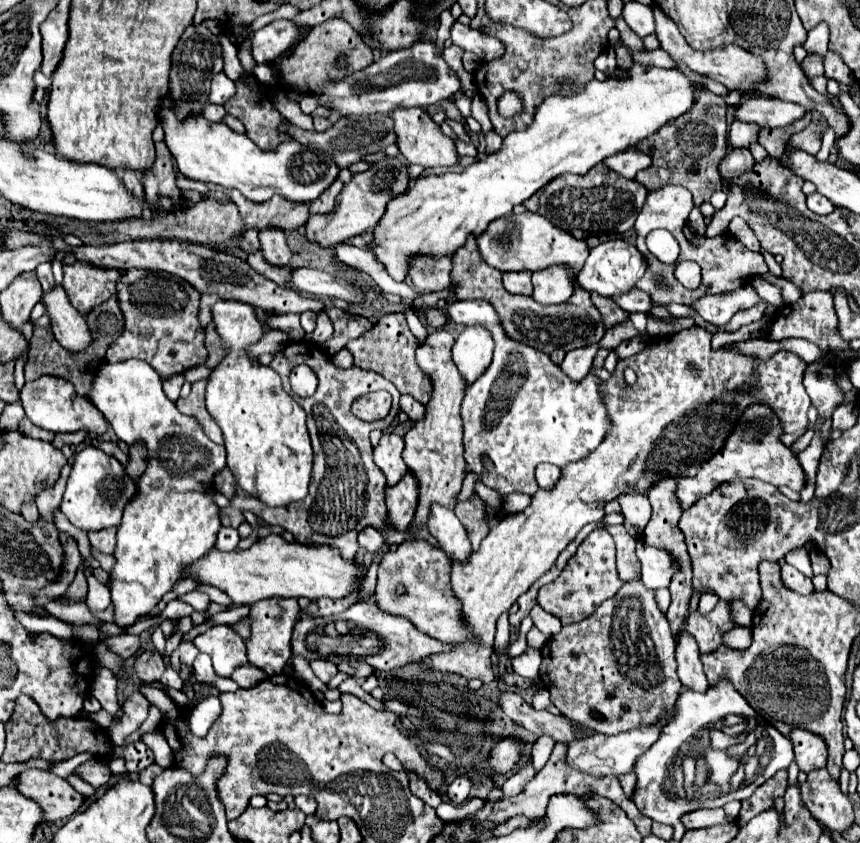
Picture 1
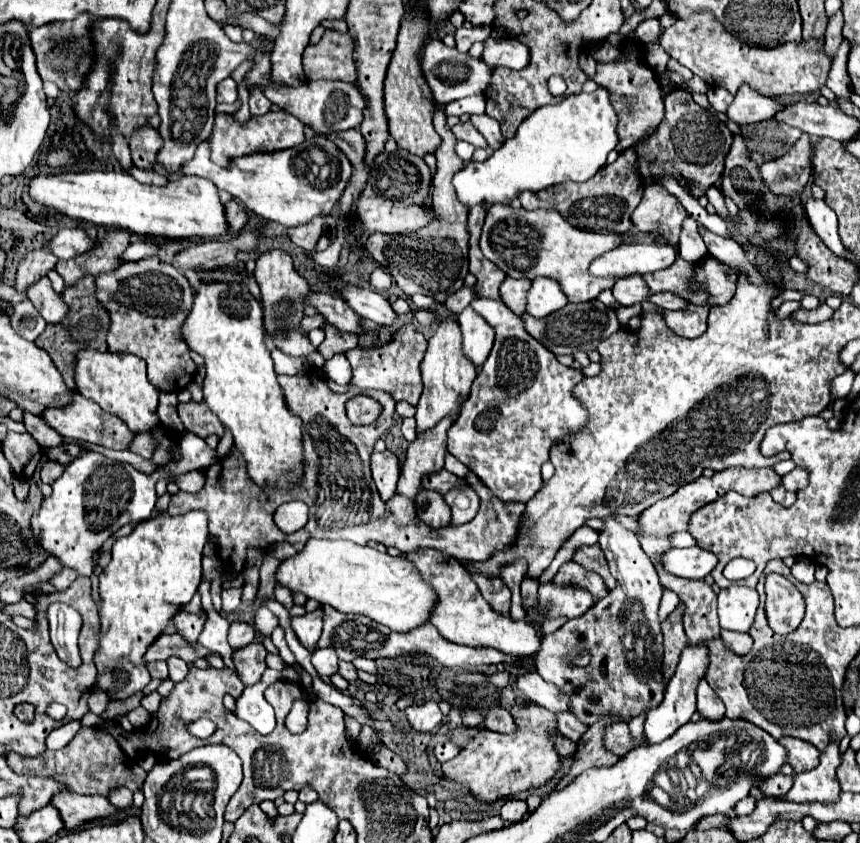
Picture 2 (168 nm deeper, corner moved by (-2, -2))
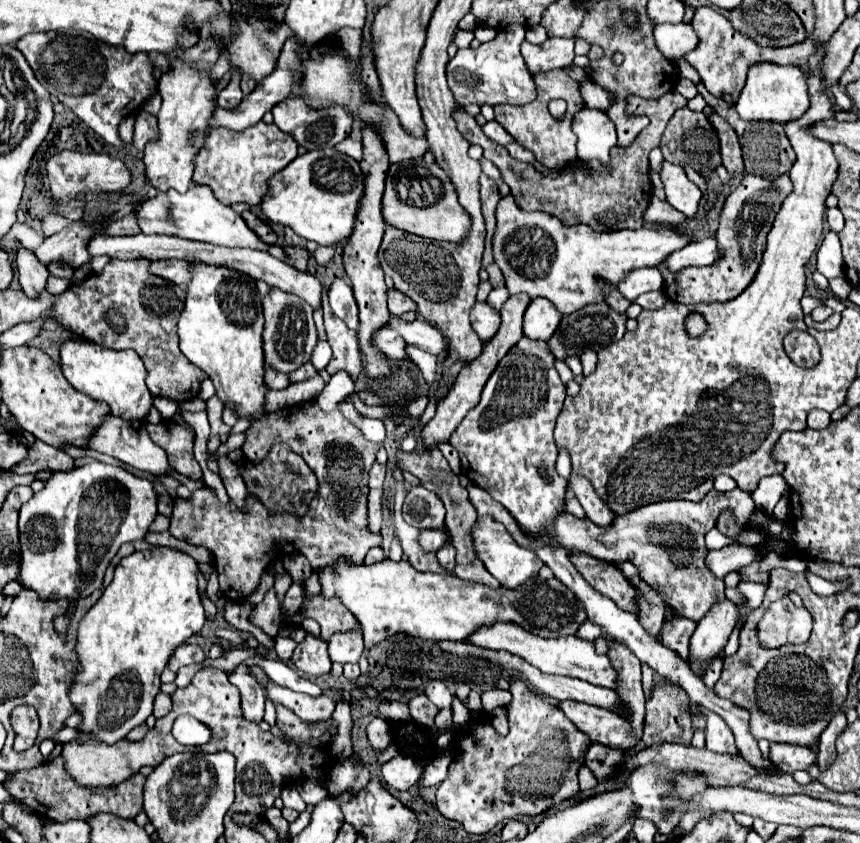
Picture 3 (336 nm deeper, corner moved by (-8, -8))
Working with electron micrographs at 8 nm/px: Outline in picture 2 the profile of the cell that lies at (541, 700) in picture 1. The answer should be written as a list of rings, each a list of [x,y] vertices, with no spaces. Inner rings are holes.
[[[560,712],[556,716],[558,716],[558,730],[566,738],[570,738],[572,742],[578,744],[578,738],[582,738],[582,734],[588,730],[588,726],[582,724],[582,722],[578,722],[570,712]]]

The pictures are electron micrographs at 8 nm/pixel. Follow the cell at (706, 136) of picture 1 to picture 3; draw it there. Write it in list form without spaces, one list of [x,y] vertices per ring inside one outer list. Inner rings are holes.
[[[680,108],[674,112],[674,116],[668,122],[668,128],[664,132],[664,140],[660,144],[660,150],[662,150],[666,162],[690,166],[696,172],[700,172],[702,176],[710,176],[712,172],[716,172],[718,166],[722,166],[720,140],[716,136],[714,126],[710,124],[708,116],[704,116],[704,112],[694,112],[690,108]]]

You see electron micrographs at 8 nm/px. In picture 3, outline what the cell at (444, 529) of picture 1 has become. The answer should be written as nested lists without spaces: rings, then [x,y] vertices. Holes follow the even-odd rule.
[[[414,486],[404,500],[404,520],[420,530],[444,528],[446,508],[442,500],[426,490],[424,486]]]

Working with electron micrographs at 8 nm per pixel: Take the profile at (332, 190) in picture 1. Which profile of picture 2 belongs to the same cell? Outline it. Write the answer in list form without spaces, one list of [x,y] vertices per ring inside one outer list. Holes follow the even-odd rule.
[[[320,216],[320,218],[314,218],[312,222],[308,222],[308,224],[304,224],[304,226],[290,228],[290,230],[288,230],[288,238],[290,238],[296,246],[300,246],[300,248],[304,248],[306,252],[310,252],[310,250],[314,250],[318,238],[322,236],[322,224],[324,224],[324,218],[322,218],[322,216]]]

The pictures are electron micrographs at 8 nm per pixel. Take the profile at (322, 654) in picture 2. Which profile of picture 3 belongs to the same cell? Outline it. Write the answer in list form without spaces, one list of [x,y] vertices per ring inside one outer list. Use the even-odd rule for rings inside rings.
[[[346,632],[346,634],[334,634],[328,640],[328,654],[332,662],[358,662],[362,656],[364,644],[360,632]]]

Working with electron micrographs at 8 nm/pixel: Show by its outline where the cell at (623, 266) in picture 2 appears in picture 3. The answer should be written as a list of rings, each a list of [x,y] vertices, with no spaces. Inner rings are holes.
[[[706,238],[706,240],[698,240],[692,242],[688,246],[684,246],[682,250],[672,252],[668,258],[664,258],[660,262],[660,266],[668,268],[670,272],[678,272],[684,270],[688,266],[706,266],[712,264],[716,260],[716,240],[714,238]]]

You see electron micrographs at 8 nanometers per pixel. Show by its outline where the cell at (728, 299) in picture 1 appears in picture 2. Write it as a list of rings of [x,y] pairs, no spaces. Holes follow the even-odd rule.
[[[650,292],[648,302],[656,304],[658,308],[664,308],[664,310],[680,310],[680,308],[686,306],[684,298],[680,298],[680,296],[672,296],[672,294],[668,294],[668,292],[662,292],[662,294],[654,294],[654,292]]]

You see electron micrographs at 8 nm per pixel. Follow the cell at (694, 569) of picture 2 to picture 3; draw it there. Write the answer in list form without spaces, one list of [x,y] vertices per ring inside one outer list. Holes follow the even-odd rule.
[[[724,546],[720,550],[712,550],[706,556],[706,568],[718,576],[724,578],[728,572],[734,572],[754,560],[754,550],[748,546]]]

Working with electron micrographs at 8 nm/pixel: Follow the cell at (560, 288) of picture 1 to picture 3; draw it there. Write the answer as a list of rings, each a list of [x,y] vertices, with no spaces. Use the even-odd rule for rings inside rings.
[[[534,298],[524,314],[524,336],[532,340],[548,340],[560,324],[560,310],[546,298]]]

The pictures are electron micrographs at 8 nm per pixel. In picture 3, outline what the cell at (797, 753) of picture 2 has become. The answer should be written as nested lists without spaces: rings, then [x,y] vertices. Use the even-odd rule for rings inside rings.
[[[772,744],[770,746],[770,758],[782,772],[796,772],[806,770],[816,762],[816,752],[804,746],[792,746],[792,744]]]

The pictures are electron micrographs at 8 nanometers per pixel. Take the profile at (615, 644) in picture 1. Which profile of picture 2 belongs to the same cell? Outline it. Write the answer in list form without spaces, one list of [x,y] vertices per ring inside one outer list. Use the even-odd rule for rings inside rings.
[[[614,516],[602,518],[602,522],[598,544],[608,560],[610,574],[616,578],[616,584],[620,584],[614,588],[618,592],[608,592],[608,596],[582,618],[568,620],[558,632],[544,636],[542,648],[534,658],[538,674],[568,694],[572,714],[588,726],[608,714],[630,720],[642,710],[656,708],[664,698],[662,672],[658,666],[662,662],[662,630],[658,622],[662,586],[658,574],[640,548],[638,538],[628,528]],[[602,606],[612,606],[614,610],[602,614]],[[582,650],[592,654],[590,664],[586,668],[568,666],[568,660]]]

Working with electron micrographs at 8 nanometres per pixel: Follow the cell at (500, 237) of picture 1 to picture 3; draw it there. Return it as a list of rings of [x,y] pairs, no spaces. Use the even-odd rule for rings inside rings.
[[[512,196],[498,202],[496,232],[492,240],[492,256],[504,272],[510,294],[526,292],[532,298],[544,296],[560,308],[562,314],[572,314],[586,304],[606,300],[600,282],[618,288],[628,272],[642,266],[658,266],[664,256],[684,248],[690,238],[668,228],[638,228],[618,232],[594,232],[586,224],[564,226],[556,216],[546,212],[524,212]]]

